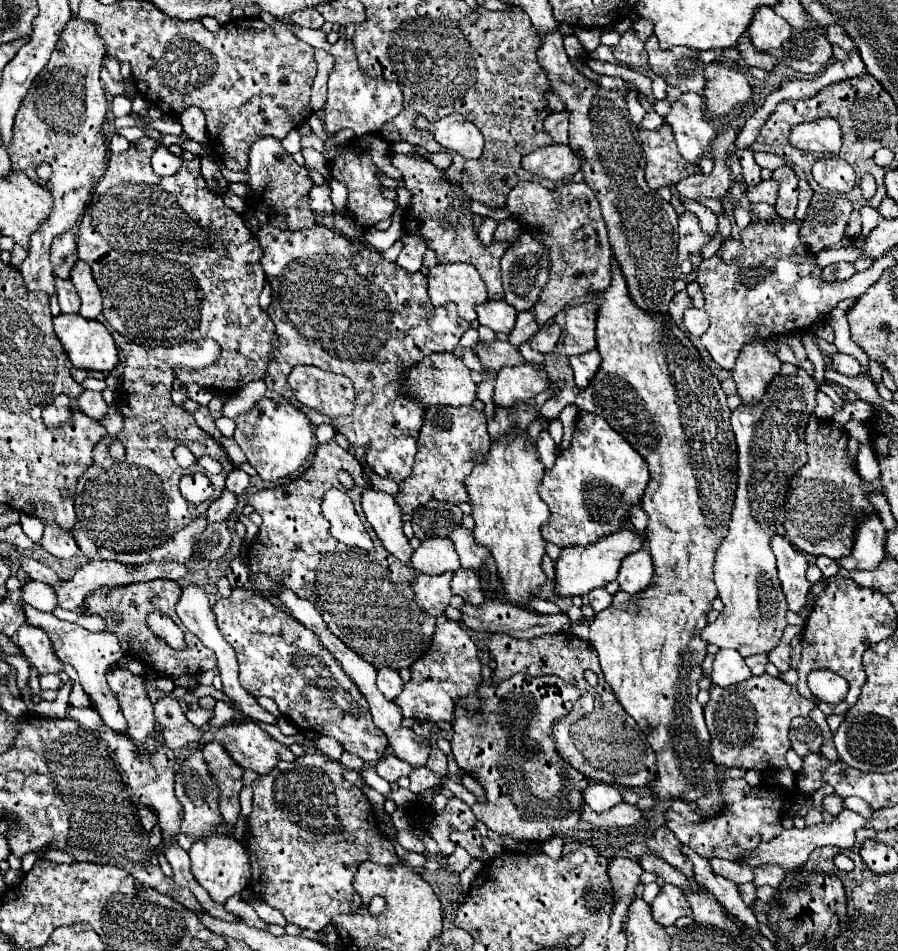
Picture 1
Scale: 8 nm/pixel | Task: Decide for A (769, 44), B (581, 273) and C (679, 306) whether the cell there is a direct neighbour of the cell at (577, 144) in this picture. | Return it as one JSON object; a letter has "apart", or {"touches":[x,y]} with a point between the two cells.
{"A":"apart","B":{"touches":[602,217]},"C":{"touches":[669,303]}}

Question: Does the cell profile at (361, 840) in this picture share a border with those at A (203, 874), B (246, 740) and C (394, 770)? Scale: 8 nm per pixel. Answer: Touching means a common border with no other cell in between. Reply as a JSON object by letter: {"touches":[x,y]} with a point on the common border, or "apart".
{"A":{"touches":[249,863]},"B":{"touches":[277,764]},"C":"apart"}

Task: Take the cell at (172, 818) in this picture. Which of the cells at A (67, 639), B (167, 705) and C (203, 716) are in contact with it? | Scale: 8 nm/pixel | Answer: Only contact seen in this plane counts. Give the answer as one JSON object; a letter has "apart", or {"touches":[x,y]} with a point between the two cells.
{"A":{"touches":[119,706]},"B":{"touches":[162,730]},"C":"apart"}

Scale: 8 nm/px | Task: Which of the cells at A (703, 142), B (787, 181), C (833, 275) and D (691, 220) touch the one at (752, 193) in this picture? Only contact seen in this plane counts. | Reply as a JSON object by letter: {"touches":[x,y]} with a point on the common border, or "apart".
{"A":"apart","B":{"touches":[777,191]},"C":"apart","D":"apart"}

